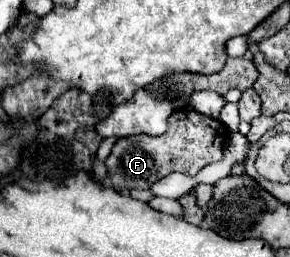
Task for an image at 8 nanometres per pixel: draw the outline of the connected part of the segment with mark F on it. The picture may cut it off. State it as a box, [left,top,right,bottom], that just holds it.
[105,109,227,193]

